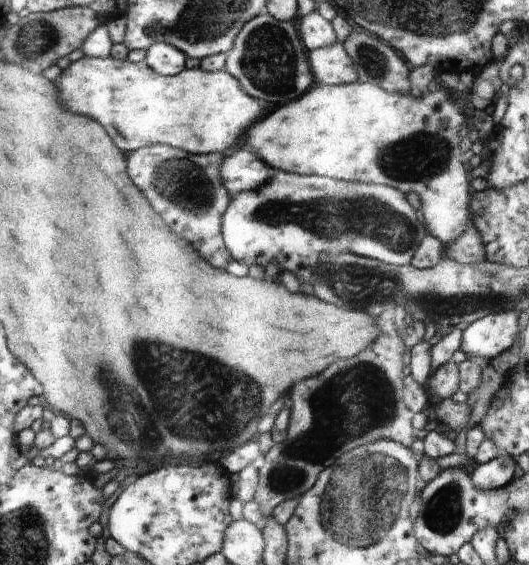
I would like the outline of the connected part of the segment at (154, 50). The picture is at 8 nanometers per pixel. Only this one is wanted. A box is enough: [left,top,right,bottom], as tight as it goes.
[145,42,186,76]

